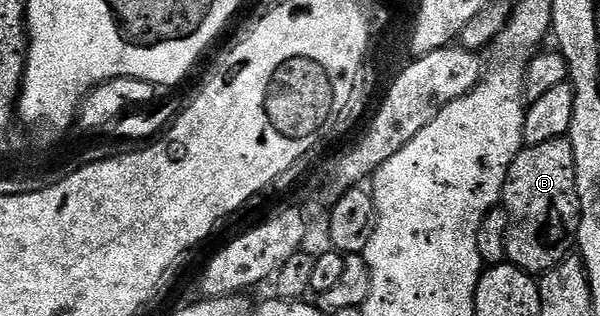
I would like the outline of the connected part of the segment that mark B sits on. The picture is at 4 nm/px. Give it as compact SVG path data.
M568 139L552 140L542 144L522 147L521 153L511 162L505 179L505 189L501 192L501 204L505 209L509 225L505 239L505 255L508 263L530 274L550 272L559 261L574 251L579 230L581 207L575 182L575 162Z

